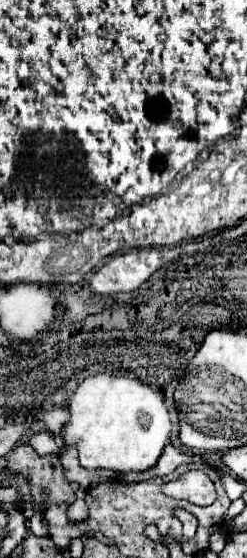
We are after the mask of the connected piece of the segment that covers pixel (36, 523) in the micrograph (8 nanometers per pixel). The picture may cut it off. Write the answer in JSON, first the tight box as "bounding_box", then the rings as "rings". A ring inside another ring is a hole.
{"bounding_box":[30,512,48,536],"rings":[[[36,512],[36,514],[30,518],[30,530],[32,530],[36,536],[46,536],[46,534],[48,534],[46,522],[42,520],[42,512]]]}

